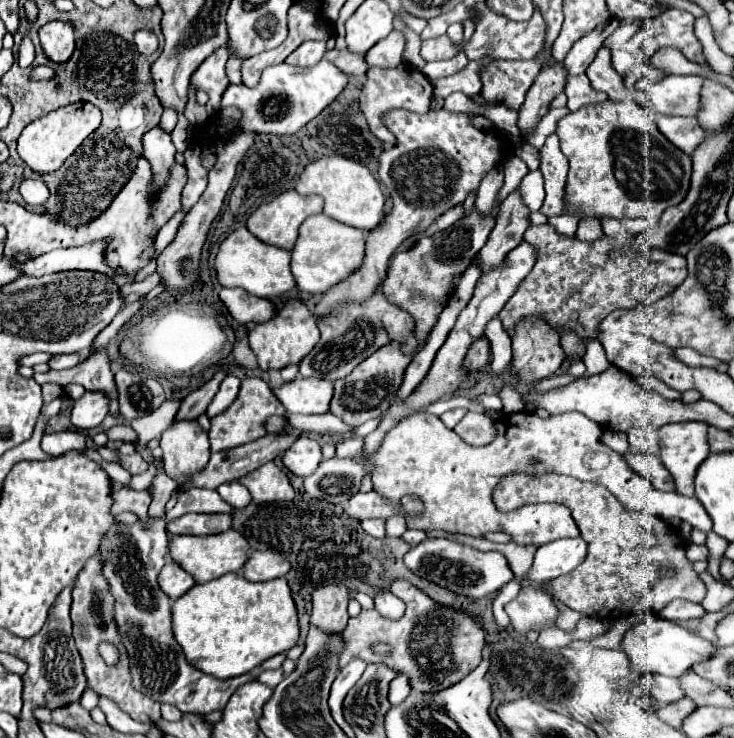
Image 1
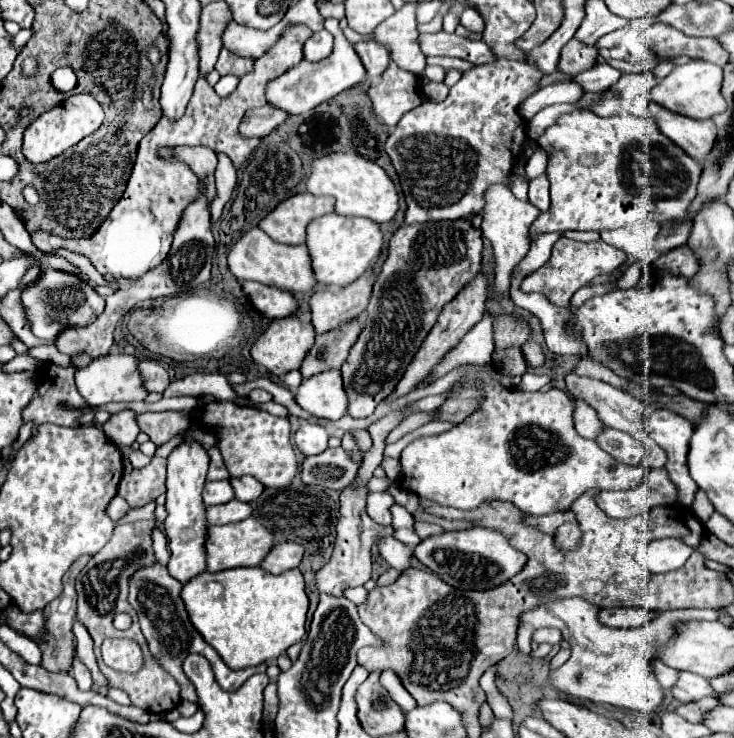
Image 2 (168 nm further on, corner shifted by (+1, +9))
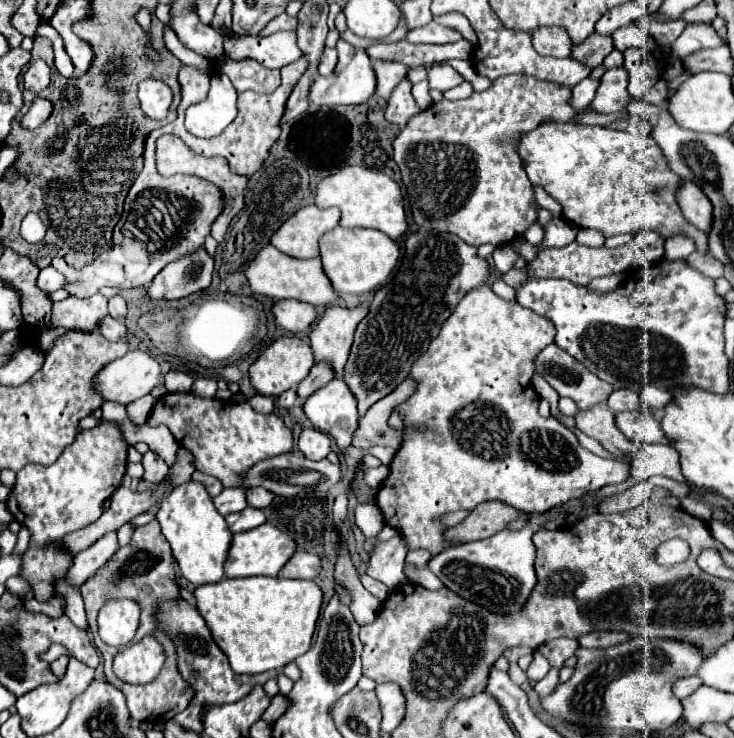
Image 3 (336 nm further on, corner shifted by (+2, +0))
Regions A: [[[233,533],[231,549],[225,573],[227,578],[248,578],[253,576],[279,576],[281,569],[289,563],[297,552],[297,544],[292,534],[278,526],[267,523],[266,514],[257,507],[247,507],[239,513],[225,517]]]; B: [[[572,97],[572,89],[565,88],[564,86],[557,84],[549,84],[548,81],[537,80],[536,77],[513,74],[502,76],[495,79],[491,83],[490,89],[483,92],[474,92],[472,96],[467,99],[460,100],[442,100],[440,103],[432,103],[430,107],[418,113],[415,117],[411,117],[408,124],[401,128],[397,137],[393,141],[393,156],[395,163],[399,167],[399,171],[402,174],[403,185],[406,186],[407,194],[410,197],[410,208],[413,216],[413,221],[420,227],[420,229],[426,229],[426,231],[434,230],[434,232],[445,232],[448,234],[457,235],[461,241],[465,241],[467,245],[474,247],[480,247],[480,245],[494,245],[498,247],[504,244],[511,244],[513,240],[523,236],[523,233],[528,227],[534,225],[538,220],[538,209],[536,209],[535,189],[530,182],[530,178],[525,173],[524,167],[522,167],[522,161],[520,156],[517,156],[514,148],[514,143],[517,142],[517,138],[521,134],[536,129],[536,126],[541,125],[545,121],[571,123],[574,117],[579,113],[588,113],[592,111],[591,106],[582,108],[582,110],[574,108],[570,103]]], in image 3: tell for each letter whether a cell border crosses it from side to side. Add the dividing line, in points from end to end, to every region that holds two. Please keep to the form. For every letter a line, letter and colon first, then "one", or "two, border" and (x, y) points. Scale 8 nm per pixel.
A: two, border (266, 522), (257, 527), (233, 534)
B: one

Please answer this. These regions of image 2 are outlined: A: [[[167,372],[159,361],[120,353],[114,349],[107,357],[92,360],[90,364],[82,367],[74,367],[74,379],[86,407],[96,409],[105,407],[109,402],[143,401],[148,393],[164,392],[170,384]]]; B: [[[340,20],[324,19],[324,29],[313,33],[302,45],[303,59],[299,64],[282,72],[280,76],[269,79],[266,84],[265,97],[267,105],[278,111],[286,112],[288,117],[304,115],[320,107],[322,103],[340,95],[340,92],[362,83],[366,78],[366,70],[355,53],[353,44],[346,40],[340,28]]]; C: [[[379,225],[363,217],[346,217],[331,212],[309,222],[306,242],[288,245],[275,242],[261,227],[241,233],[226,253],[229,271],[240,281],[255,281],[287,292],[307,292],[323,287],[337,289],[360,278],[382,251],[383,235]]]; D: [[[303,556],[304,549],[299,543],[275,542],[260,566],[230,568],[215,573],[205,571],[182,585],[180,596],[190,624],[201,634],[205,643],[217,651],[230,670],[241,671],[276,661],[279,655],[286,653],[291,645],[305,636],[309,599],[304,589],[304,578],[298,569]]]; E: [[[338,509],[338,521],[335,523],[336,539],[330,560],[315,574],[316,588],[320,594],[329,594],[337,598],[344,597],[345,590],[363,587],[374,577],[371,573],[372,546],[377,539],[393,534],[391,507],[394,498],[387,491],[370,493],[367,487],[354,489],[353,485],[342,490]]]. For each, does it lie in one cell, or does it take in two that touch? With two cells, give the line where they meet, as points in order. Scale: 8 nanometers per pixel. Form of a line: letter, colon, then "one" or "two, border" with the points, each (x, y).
A: two, border (139, 358), (137, 361), (137, 371), (140, 374), (143, 389), (147, 393)
B: two, border (324, 29), (327, 28), (331, 31), (333, 37), (331, 50), (317, 61), (303, 59)
C: two, border (304, 243), (313, 279), (317, 285)
D: two, border (259, 566), (270, 573), (276, 574), (286, 569), (297, 568)
E: two, border (370, 493), (365, 499), (366, 513), (377, 523), (384, 526), (389, 525)

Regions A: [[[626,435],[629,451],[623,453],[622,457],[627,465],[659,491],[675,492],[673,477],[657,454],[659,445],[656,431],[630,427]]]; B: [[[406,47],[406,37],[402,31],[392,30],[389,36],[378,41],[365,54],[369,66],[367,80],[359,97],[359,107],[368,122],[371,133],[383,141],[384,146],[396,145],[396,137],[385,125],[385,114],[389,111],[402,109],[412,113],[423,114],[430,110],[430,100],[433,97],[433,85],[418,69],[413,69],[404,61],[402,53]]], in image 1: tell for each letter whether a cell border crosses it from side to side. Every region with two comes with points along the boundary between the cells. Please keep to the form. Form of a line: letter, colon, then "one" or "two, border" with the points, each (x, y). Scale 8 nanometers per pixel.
A: two, border (628, 451), (642, 452), (656, 453)
B: two, border (405, 63), (395, 67), (372, 66), (369, 68)

